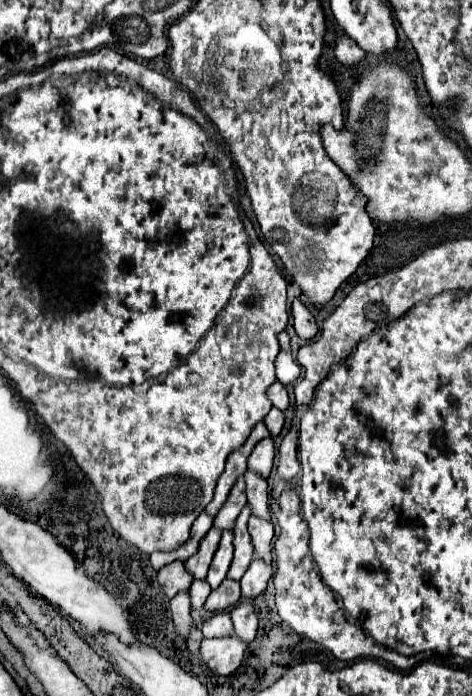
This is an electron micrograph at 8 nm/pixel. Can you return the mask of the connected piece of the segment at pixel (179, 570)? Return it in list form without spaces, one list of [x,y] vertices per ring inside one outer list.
[[[180,560],[166,564],[162,570],[158,570],[158,582],[164,588],[168,598],[172,598],[180,590],[188,590],[192,580],[194,580],[192,574],[186,570],[184,562],[180,562]]]

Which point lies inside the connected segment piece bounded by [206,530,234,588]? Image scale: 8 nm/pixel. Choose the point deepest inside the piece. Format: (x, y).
(219, 568)

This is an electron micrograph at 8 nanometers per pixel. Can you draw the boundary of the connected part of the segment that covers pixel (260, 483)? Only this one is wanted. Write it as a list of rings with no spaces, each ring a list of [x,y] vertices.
[[[246,470],[246,496],[252,504],[252,514],[270,520],[270,508],[268,508],[268,482],[260,474]]]

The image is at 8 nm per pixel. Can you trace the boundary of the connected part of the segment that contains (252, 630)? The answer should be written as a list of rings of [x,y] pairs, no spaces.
[[[240,600],[238,606],[230,612],[230,616],[234,622],[234,632],[246,642],[252,642],[258,630],[258,616],[254,612],[252,600]]]

